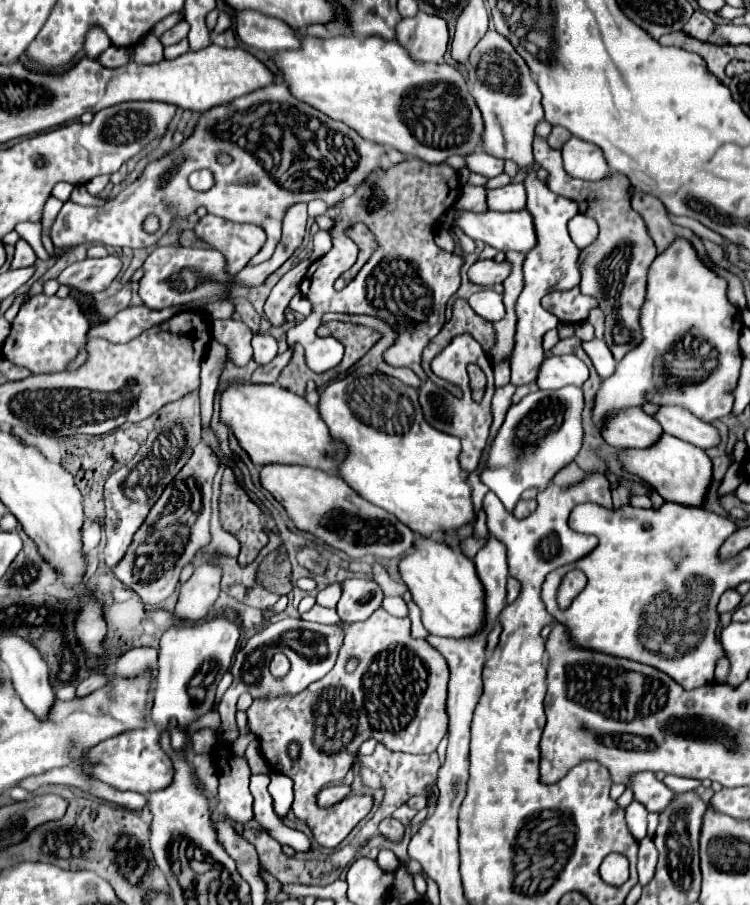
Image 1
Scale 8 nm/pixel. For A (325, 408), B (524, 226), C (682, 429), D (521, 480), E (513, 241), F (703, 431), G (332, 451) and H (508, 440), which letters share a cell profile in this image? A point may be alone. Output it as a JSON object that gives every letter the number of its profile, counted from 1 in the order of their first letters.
{"A":1,"B":2,"C":3,"D":4,"E":2,"F":3,"G":5,"H":4}

